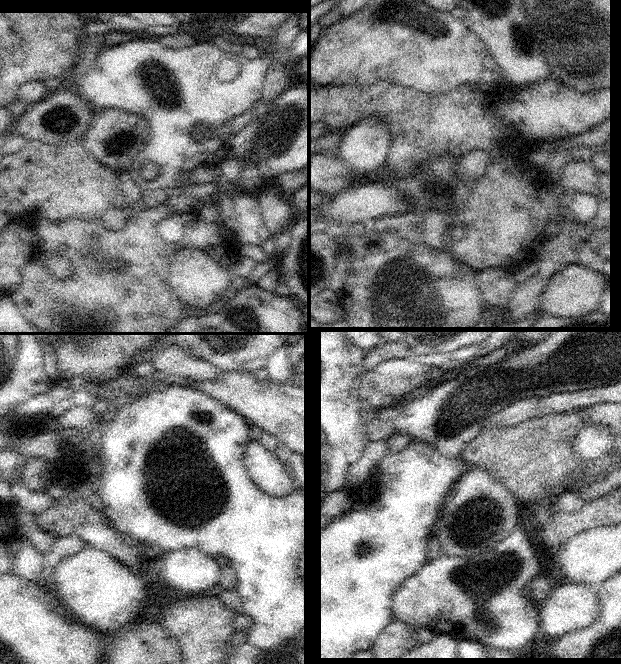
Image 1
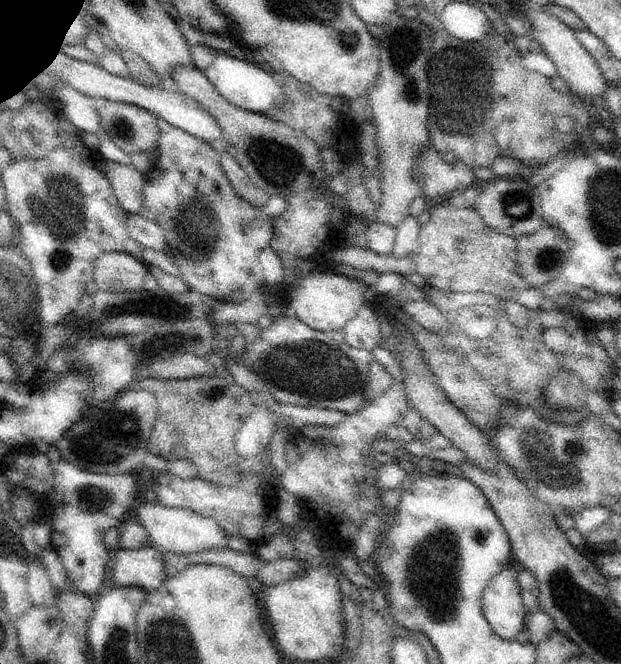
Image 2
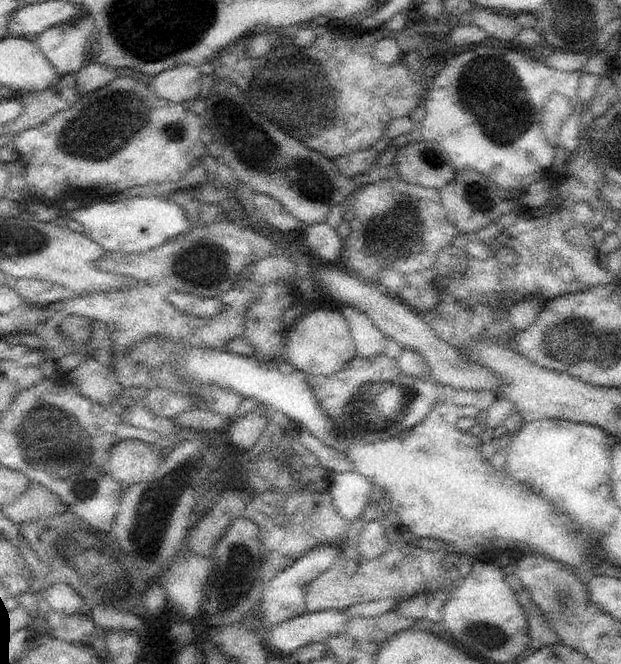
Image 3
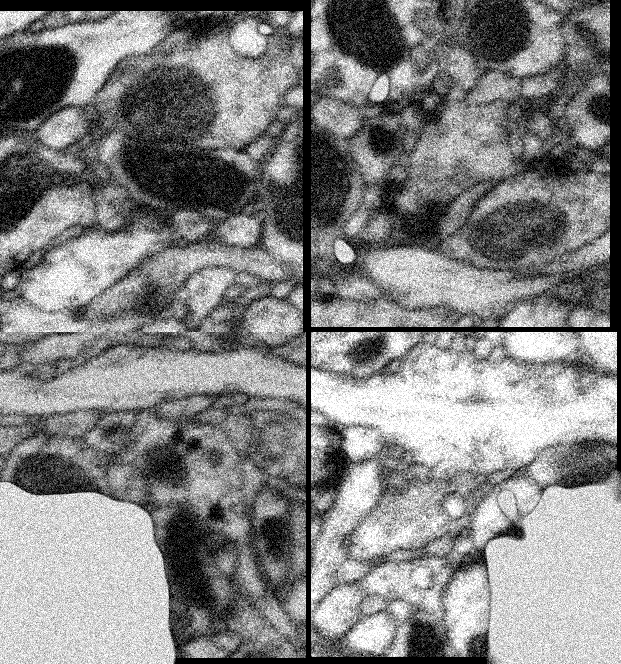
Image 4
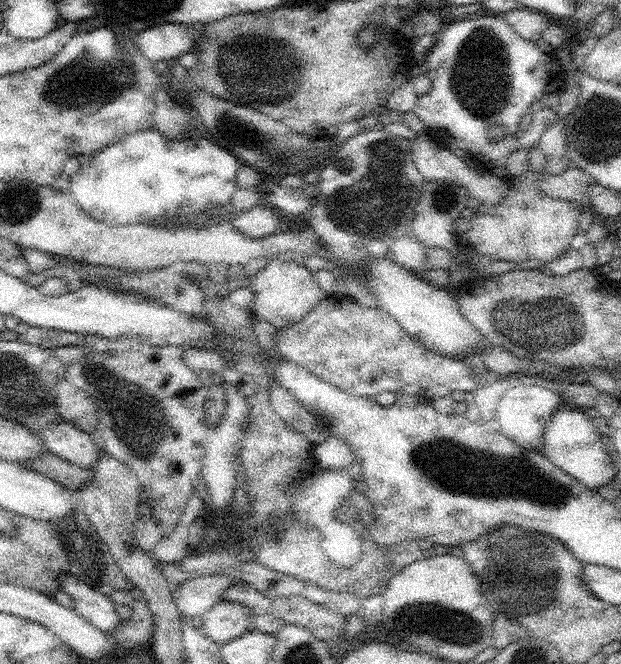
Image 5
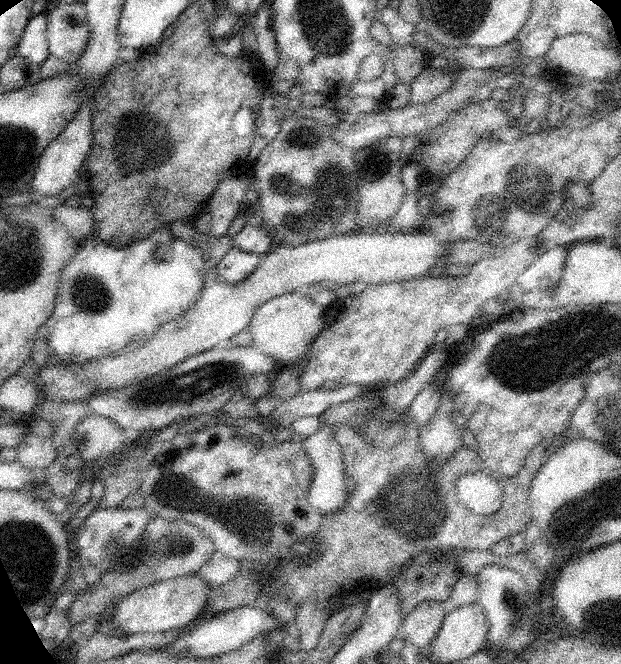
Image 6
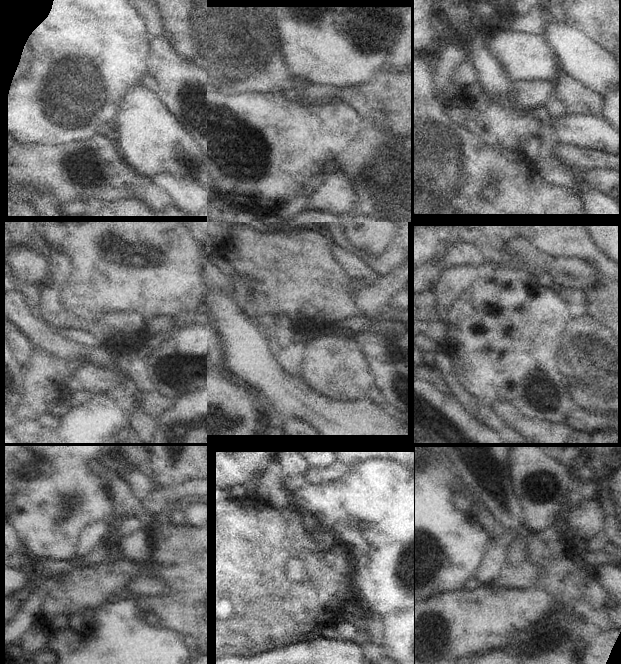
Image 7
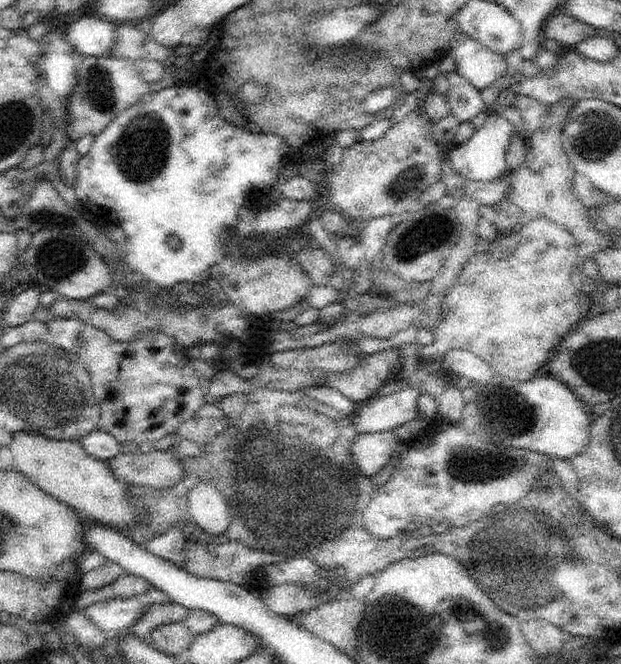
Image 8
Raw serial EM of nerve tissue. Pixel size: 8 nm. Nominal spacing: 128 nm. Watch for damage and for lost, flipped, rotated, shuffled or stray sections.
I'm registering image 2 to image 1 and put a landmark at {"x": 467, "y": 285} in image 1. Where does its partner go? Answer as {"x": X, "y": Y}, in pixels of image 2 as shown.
{"x": 249, "y": 247}

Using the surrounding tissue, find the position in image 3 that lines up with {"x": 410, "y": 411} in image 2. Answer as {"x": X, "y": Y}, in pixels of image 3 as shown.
{"x": 455, "y": 393}

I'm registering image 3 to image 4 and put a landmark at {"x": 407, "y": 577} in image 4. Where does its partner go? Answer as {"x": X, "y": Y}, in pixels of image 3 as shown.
{"x": 358, "y": 632}

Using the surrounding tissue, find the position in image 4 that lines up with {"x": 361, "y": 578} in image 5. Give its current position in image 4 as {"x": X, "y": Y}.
{"x": 437, "y": 530}

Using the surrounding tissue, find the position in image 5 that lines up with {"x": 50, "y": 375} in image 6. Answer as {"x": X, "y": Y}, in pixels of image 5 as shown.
{"x": 55, "y": 205}

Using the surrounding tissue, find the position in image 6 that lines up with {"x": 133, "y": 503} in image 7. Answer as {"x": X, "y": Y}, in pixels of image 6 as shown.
{"x": 286, "y": 74}

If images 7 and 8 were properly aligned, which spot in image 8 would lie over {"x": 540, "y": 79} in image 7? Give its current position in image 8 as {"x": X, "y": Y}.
{"x": 203, "y": 634}

